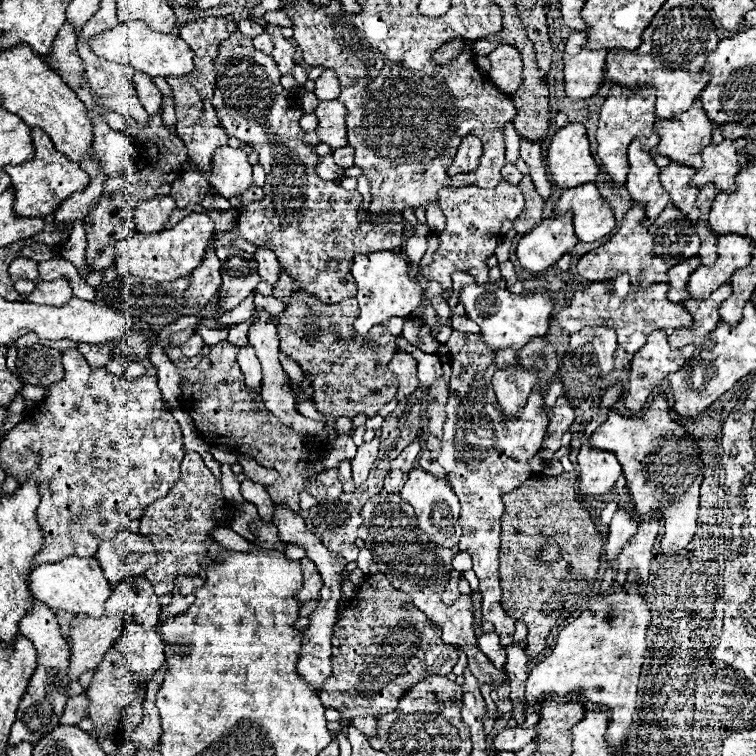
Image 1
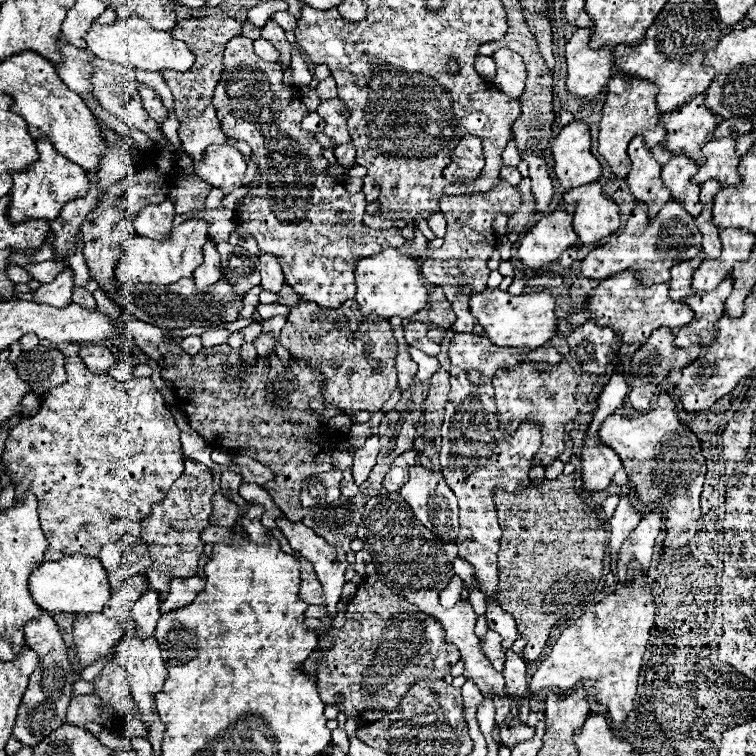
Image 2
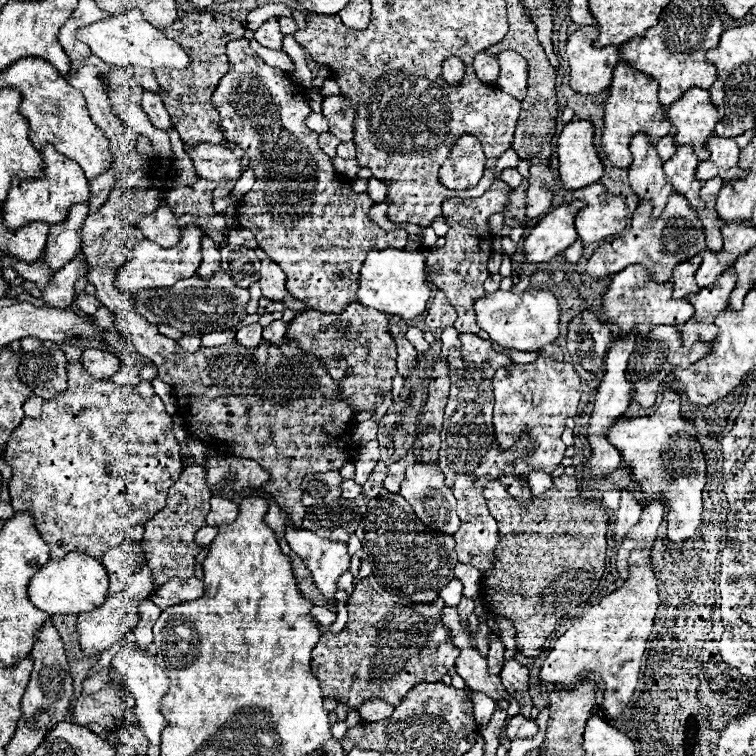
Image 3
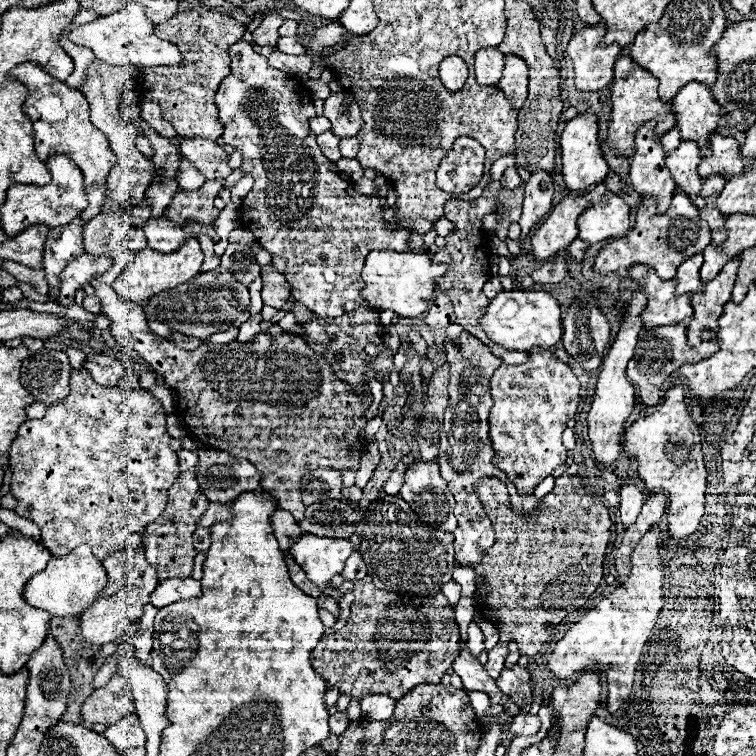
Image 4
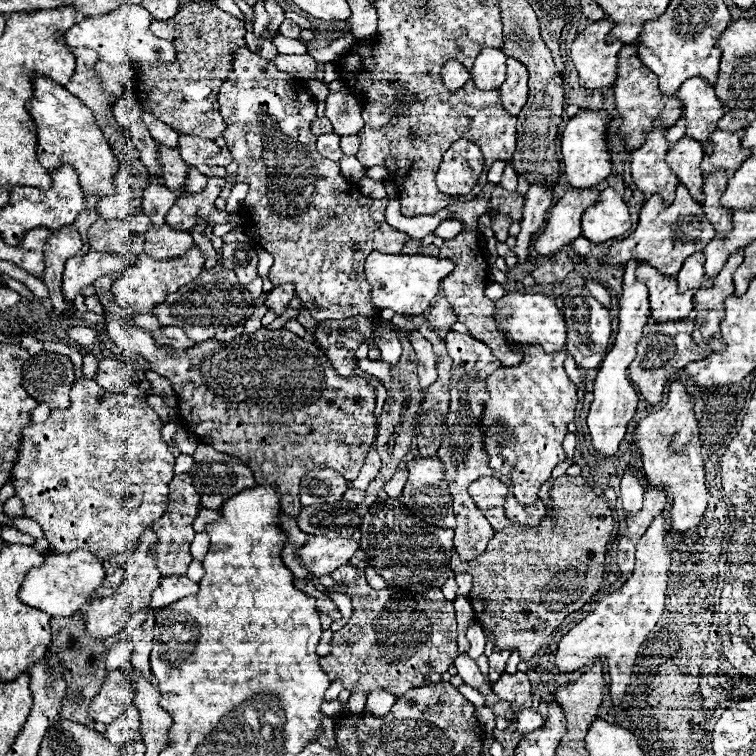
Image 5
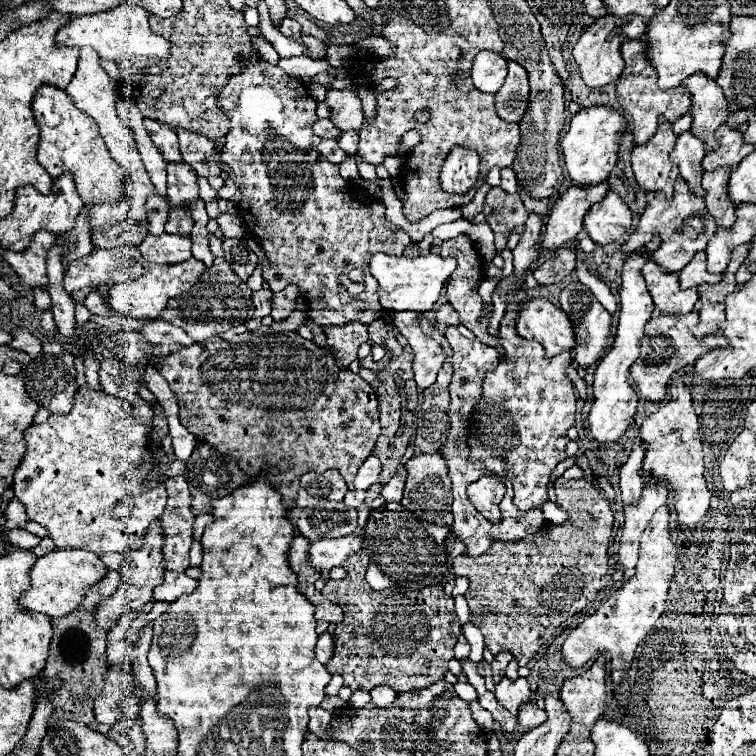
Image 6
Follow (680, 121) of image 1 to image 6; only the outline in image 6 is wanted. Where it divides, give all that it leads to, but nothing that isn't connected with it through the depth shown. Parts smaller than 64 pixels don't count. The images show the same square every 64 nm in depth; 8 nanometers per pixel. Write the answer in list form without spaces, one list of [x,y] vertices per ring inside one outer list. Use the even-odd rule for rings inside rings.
[[[694,72],[682,84],[686,84],[686,88],[692,92],[692,132],[700,136],[708,148],[716,148],[718,140],[714,134],[726,122],[730,114],[730,102],[724,98],[724,92],[716,80],[702,72]]]

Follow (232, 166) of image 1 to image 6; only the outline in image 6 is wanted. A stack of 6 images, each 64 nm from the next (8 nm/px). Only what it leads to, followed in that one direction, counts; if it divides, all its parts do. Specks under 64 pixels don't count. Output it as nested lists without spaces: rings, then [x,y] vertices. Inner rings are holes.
[[[174,128],[178,134],[178,142],[180,142],[180,152],[182,152],[182,160],[186,164],[192,166],[192,170],[202,176],[202,178],[210,178],[210,176],[220,176],[220,168],[216,166],[216,150],[214,150],[214,142],[208,140],[202,134],[196,134],[192,130],[186,128]]]

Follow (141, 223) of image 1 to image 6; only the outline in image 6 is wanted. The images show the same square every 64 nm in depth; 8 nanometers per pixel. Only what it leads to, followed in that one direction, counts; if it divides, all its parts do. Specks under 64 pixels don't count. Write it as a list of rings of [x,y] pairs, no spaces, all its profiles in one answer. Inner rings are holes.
[[[162,234],[162,236],[146,236],[138,246],[148,262],[154,264],[180,264],[192,256],[190,238]]]

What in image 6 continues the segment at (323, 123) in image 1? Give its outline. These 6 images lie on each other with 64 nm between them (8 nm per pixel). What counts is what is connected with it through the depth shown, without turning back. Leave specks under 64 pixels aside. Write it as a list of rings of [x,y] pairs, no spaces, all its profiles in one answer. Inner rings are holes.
[[[328,90],[324,102],[332,108],[330,120],[342,132],[362,128],[364,114],[362,114],[362,104],[360,104],[360,98],[356,92],[352,92],[352,90]]]

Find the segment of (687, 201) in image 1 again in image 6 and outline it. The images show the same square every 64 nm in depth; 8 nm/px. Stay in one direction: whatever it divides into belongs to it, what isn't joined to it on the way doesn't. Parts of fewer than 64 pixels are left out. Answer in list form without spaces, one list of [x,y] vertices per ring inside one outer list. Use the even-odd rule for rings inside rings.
[[[692,132],[680,134],[674,150],[670,152],[670,160],[680,168],[680,176],[688,182],[690,190],[696,196],[704,196],[704,188],[700,186],[704,154],[706,154],[706,144]]]

